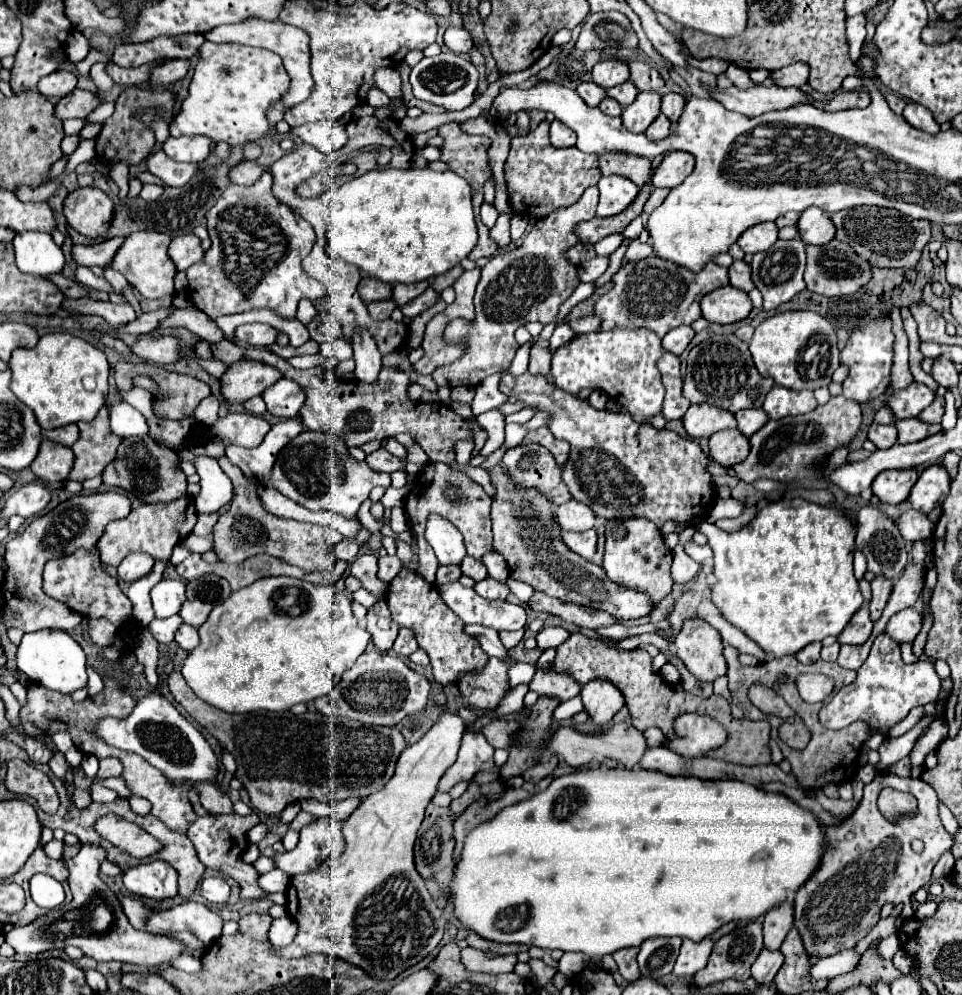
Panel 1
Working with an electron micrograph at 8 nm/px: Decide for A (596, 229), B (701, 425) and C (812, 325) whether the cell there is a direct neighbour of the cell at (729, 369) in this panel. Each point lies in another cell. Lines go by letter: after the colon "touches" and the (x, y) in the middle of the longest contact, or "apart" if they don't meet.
A: apart
B: touches (714, 406)
C: touches (756, 367)

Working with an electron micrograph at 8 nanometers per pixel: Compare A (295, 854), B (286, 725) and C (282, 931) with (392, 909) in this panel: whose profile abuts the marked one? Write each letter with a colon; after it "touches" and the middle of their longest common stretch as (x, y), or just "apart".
A: touches (310, 869)
B: touches (390, 777)
C: touches (294, 937)

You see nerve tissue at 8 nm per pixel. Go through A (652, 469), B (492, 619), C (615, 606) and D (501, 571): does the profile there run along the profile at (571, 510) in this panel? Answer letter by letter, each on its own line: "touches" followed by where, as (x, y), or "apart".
A: touches (586, 506)
B: apart
C: touches (556, 518)
D: apart

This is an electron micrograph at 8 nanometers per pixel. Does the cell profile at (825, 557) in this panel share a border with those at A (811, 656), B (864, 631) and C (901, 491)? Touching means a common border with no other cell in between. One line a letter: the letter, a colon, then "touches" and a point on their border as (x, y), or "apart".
A: touches (806, 645)
B: touches (850, 619)
C: apart

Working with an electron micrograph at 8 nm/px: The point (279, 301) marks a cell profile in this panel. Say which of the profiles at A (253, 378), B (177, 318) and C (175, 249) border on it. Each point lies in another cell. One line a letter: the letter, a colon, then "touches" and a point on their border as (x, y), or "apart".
A: apart
B: touches (203, 312)
C: touches (195, 262)

